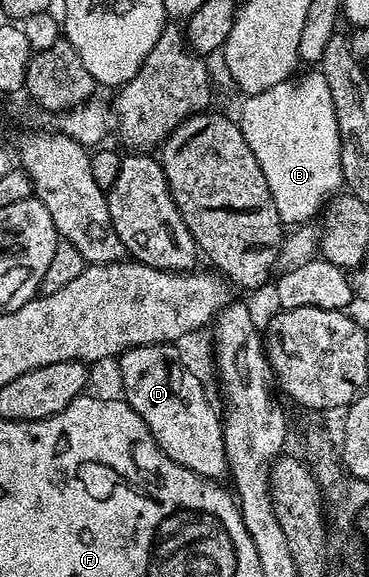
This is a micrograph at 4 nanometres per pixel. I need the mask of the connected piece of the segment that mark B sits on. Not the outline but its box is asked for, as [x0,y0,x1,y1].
[239,71,343,227]

